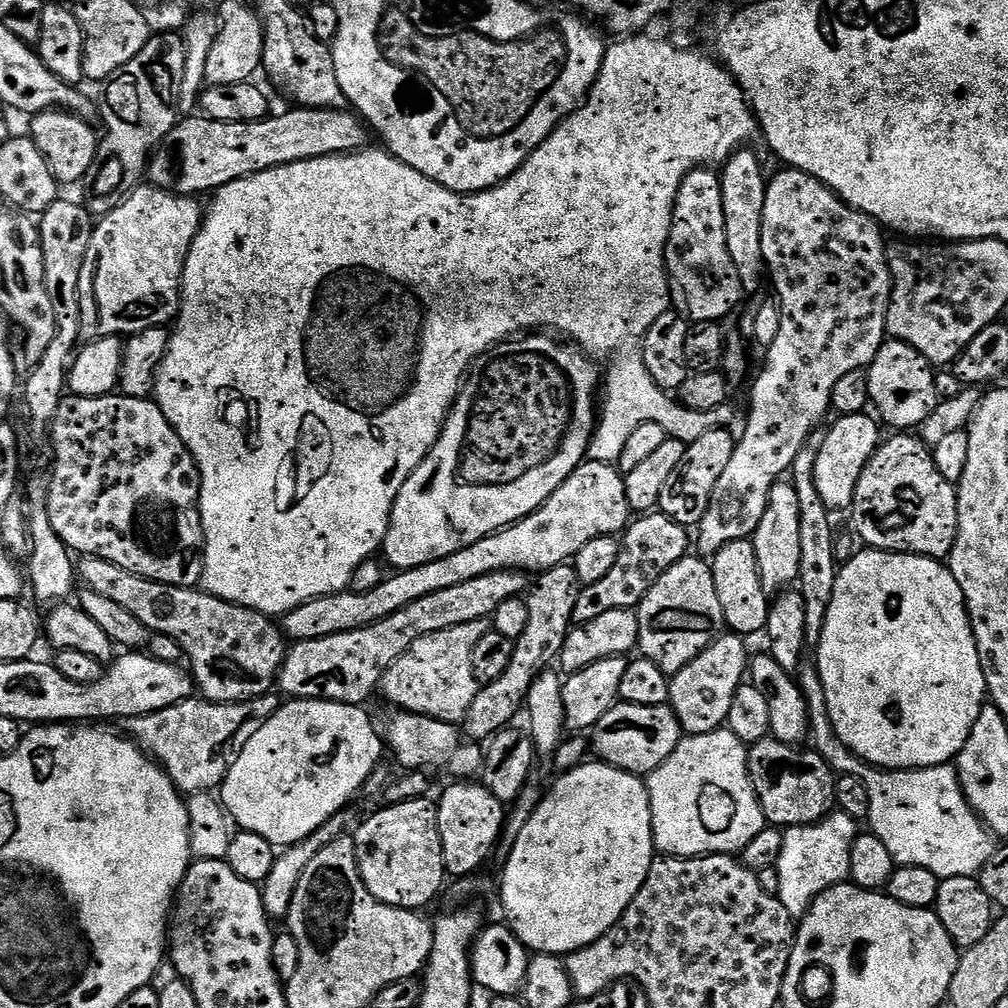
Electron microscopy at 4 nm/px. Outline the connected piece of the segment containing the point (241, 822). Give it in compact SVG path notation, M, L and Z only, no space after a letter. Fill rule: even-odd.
M289 699L287 702L281 703L277 712L267 722L260 725L258 734L254 734L254 738L250 738L250 742L246 742L246 746L242 746L242 754L238 754L234 766L230 766L223 785L219 789L218 796L222 801L223 809L234 821L235 827L245 832L262 834L262 838L266 838L266 842L270 842L273 848L283 850L292 844L302 842L310 834L314 834L314 830L321 828L331 816L341 815L345 811L344 807L355 798L356 791L359 788L363 789L372 773L381 767L380 755L386 752L386 744L381 733L380 736L376 733L371 718L363 712L364 710L358 704L340 704L338 701L320 699Z

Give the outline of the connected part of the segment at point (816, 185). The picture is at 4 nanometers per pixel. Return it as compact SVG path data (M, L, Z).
M785 167L784 172L780 172L776 177L771 177L768 180L768 189L766 190L766 206L762 210L762 254L764 255L764 267L766 269L767 275L772 275L772 284L776 287L775 295L778 297L780 302L780 309L782 310L782 326L778 326L778 338L774 338L772 344L767 345L766 352L768 352L768 357L764 360L764 369L760 372L760 377L752 384L752 401L748 404L748 421L744 424L744 433L739 433L738 439L736 441L736 449L734 454L730 458L730 462L726 466L726 470L722 473L722 478L718 478L718 486L714 486L714 494L710 496L710 506L706 508L706 514L702 518L702 522L698 525L697 534L694 536L694 544L696 544L700 549L698 549L699 555L704 558L711 558L716 555L718 550L722 550L722 546L726 546L730 542L738 542L739 540L749 539L758 530L758 522L762 522L762 514L766 514L766 506L768 505L768 499L770 498L770 490L772 485L776 483L777 480L781 479L791 469L792 464L795 462L796 457L798 457L798 452L802 450L804 444L807 442L809 436L813 433L816 423L823 418L824 415L829 415L832 406L832 391L834 390L835 384L840 381L845 374L850 374L854 370L859 368L867 369L874 362L874 358L878 354L878 350L886 342L886 333L888 330L888 307L892 301L892 271L888 269L888 257L886 255L886 243L884 244L885 233L882 231L881 225L877 224L876 221L868 217L865 212L860 212L857 208L851 208L845 200L840 199L832 189L827 188L822 181L818 178L814 178L810 174L806 174L801 168L789 168Z

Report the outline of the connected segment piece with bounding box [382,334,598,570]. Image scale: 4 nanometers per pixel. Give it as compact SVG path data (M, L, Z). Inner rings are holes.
M552 334L521 335L519 338L497 344L490 354L477 360L460 386L460 393L448 411L448 417L444 420L444 428L440 431L436 444L428 451L427 458L414 470L414 474L410 474L394 502L388 533L382 545L383 559L389 565L392 563L393 569L396 570L426 566L426 562L438 562L438 558L446 558L450 554L458 554L458 550L466 550L466 546L474 546L474 542L493 536L496 532L509 528L511 524L517 524L519 520L541 508L550 498L550 494L554 494L554 490L558 490L558 486L562 486L566 478L574 475L578 465L585 463L598 419L598 368L596 372L595 366L597 367L579 347L561 342Z

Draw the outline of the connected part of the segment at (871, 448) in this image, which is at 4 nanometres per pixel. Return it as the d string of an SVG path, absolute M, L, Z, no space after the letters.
M864 412L853 416L840 416L833 422L832 429L823 433L824 441L818 451L817 465L814 468L814 482L822 502L833 512L842 509L845 511L851 507L858 478L862 478L862 470L866 470L870 458L882 443L881 425L873 420Z

